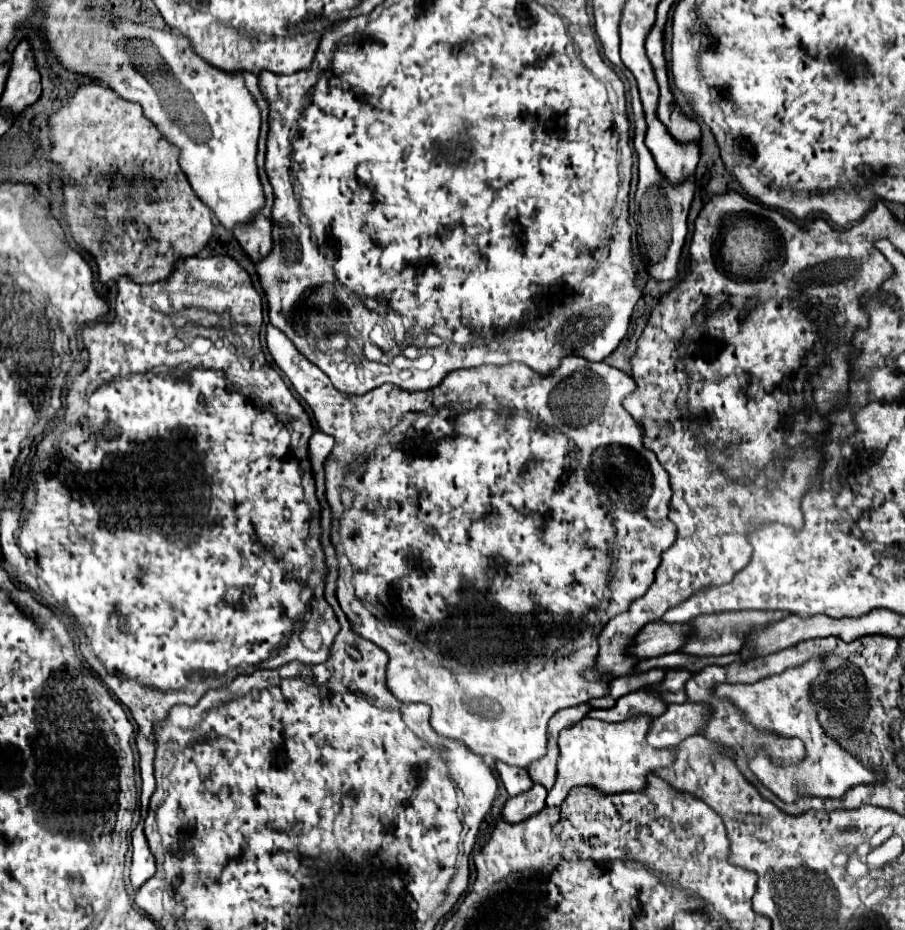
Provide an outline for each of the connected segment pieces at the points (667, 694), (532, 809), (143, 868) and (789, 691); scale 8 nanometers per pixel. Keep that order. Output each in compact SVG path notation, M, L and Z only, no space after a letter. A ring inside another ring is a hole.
M670 669L666 671L666 677L660 685L654 689L664 697L666 703L684 703L688 697L684 697L684 681L688 681L692 673L688 669Z
M534 785L528 789L528 793L520 793L516 797L510 797L504 805L502 817L506 821L524 821L544 809L544 799L546 799L546 789L542 785Z
M142 823L132 831L132 867L130 867L130 881L134 889L140 889L156 871L154 855L148 849Z
M816 657L816 659L808 661L808 665L804 663L802 667L786 669L784 673L766 677L758 683L750 683L750 685L742 685L742 683L728 685L726 683L726 685L714 687L714 693L718 697L730 699L738 709L742 709L742 713L754 727L782 735L782 737L798 737L804 741L806 759L798 765L776 767L774 763L770 763L768 754L762 749L758 750L756 756L749 762L749 768L756 777L786 803L796 801L800 795L842 797L854 785L872 783L872 781L878 781L884 777L882 769L876 769L876 771L866 769L856 757L852 757L848 751L844 751L818 725L816 711L810 705L810 685L818 677L820 671L822 671L822 659Z

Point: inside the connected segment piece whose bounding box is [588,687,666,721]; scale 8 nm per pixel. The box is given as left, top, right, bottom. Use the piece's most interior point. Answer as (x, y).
(640, 702)

